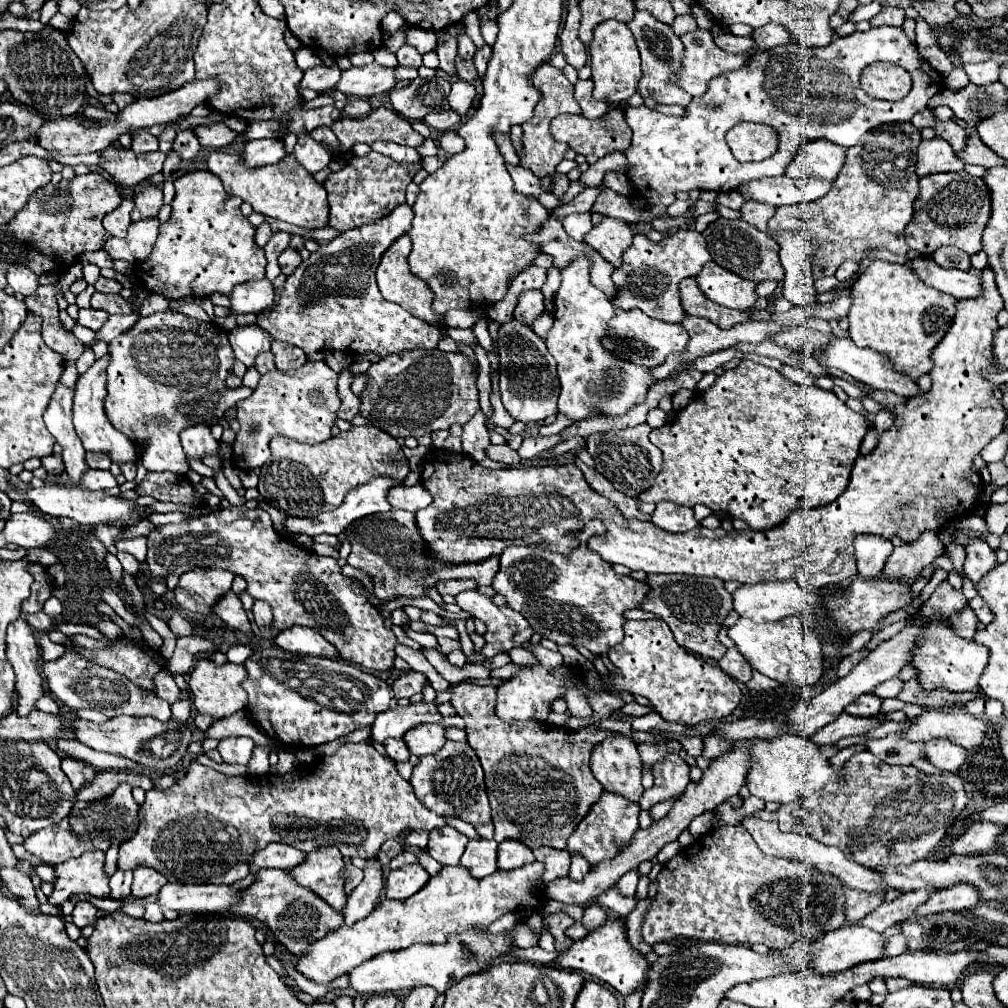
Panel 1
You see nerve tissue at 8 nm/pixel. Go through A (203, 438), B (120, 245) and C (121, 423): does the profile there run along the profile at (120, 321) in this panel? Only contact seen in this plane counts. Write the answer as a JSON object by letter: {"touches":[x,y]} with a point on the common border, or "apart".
{"A":"apart","B":"apart","C":{"touches":[124,332]}}

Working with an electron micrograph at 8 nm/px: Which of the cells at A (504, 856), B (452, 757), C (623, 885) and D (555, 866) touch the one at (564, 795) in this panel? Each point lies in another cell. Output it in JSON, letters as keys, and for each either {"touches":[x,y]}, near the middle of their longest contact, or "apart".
{"A":{"touches":[517,840]},"B":{"touches":[485,786]},"C":"apart","D":{"touches":[549,846]}}

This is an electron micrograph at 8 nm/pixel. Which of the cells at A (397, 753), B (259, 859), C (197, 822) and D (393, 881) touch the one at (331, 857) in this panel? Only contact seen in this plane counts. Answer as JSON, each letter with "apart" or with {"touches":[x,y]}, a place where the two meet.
{"A":"apart","B":{"touches":[297,864]},"C":{"touches":[325,847]},"D":"apart"}

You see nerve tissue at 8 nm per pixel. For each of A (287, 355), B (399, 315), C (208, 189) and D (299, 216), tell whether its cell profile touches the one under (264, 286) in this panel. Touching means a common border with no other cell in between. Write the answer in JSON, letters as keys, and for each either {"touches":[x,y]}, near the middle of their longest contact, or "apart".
{"A":"apart","B":{"touches":[272,303]},"C":{"touches":[245,282]},"D":"apart"}

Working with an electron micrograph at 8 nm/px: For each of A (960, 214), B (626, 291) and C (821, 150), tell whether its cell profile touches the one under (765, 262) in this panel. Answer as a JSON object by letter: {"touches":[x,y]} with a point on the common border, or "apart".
{"A":"apart","B":{"touches":[706,246]},"C":"apart"}

